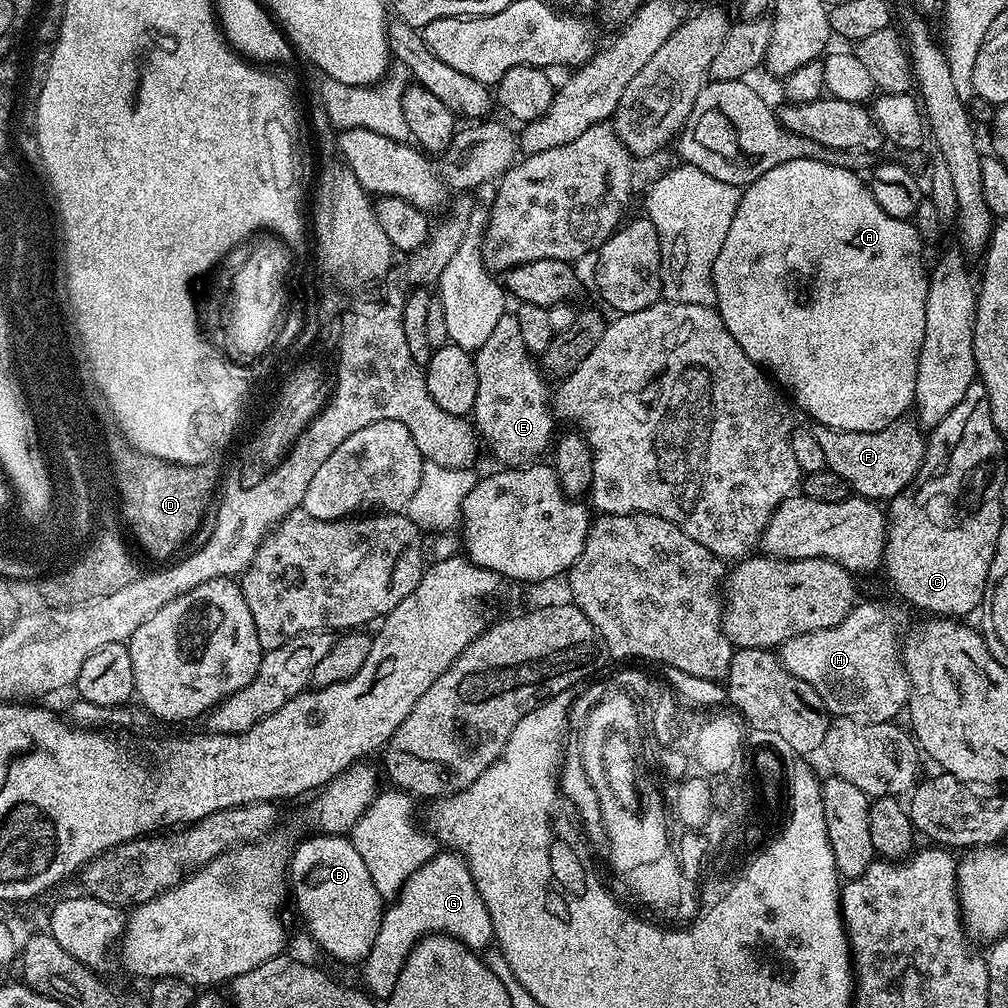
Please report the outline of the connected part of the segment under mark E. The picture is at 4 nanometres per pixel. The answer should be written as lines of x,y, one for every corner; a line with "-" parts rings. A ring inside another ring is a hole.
505,314
499,319
490,338
474,352
474,359
478,374
478,398
471,415
476,416
474,427
479,439
492,451
497,465
523,468
539,461
543,457
540,455
544,451
547,453
554,444
554,408
550,403
549,381
537,361
536,364
532,361
535,359
526,342
522,342
515,314

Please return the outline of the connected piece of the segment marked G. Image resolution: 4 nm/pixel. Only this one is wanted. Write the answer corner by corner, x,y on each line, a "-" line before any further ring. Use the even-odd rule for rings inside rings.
437,851
436,856
423,864
405,882
395,900
385,907
378,938
374,938
370,954
362,961
363,991
377,1001
387,1001
388,996
394,994
394,982
398,982
398,974
402,974
410,950
425,934
452,936
473,950
487,949
493,943
490,914
459,852

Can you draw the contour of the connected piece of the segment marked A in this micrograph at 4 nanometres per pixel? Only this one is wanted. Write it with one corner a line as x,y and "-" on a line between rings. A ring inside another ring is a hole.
795,160
794,162
782,162
782,166
774,166
774,170
766,170
766,174
762,174
762,178
758,178
753,184
749,184
743,189
740,201
738,202
738,210
734,214
734,222
730,222
730,230
726,234
726,242
722,242
722,250
718,250
718,258
714,258
712,281
714,282
714,290
716,291
715,309
719,312
722,322
726,326
726,330
730,330
730,334
734,334
734,342
738,342
738,346
742,346
742,350
754,361
755,364
759,364
761,369
767,370
771,373
774,377
775,383
779,385
789,397
791,397
794,404
794,399
796,399
797,406
800,407
802,411
809,412
809,414
813,416
811,419
815,421
815,423
825,424
828,428
850,430
851,432
873,432
874,430
882,430
886,426
893,424
896,420
901,419
901,417
907,413
904,411
906,411
907,408
909,411
909,409
913,407
916,398
918,362
920,361
920,351
922,350
924,335
926,334
926,294
928,293
929,273
926,264
924,268
923,247
925,248
925,245
922,243
920,235
916,233
916,228
911,220
894,218
890,214
886,214
886,210
882,210
882,206
878,206
878,202
874,202
874,194
868,189
865,177
861,175
859,171
827,164
821,160

